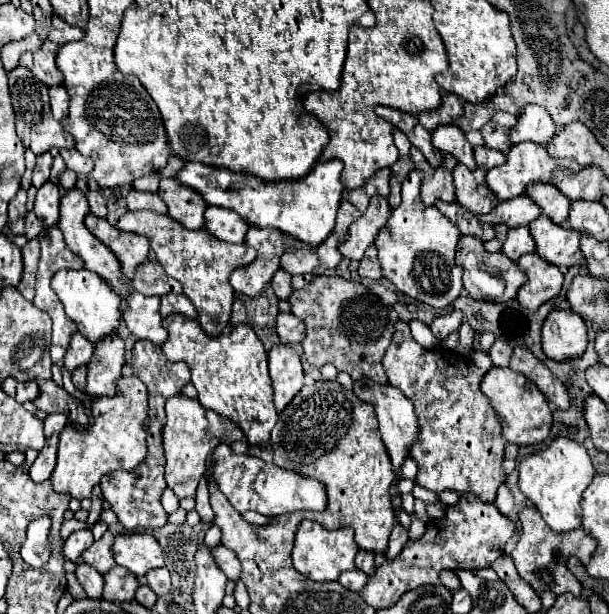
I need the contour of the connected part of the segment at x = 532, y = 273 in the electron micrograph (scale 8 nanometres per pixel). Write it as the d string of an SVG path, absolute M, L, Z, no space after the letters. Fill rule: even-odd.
M536 253L522 255L518 259L520 269L528 275L528 281L520 287L516 299L526 309L536 311L542 303L554 299L562 289L562 273L556 265L544 261Z

